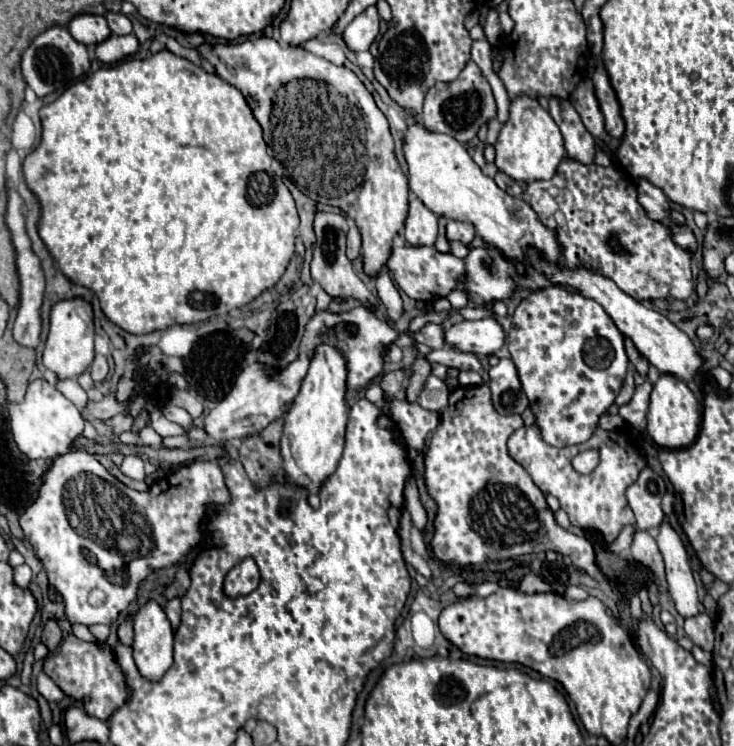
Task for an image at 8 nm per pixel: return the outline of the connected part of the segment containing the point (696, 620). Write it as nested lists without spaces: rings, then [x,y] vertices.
[[[699,611],[695,617],[685,619],[685,633],[695,645],[705,651],[713,651],[713,621],[705,611]]]

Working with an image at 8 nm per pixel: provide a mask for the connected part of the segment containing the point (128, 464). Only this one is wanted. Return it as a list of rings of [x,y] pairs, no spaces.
[[[129,455],[123,459],[123,463],[119,465],[121,473],[131,477],[131,479],[139,479],[143,481],[145,479],[145,471],[143,471],[143,459],[141,457],[135,457],[135,455]]]

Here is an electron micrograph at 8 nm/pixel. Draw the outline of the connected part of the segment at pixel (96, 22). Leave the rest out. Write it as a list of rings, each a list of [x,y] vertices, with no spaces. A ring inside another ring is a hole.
[[[77,15],[69,23],[69,33],[73,35],[75,41],[87,47],[95,47],[111,35],[107,21],[101,15]]]

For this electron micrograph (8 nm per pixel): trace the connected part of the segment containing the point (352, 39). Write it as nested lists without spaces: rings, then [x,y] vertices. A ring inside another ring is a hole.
[[[367,7],[361,15],[357,15],[341,33],[345,45],[359,53],[359,51],[367,51],[371,47],[371,43],[375,41],[379,33],[379,13],[377,7]]]

